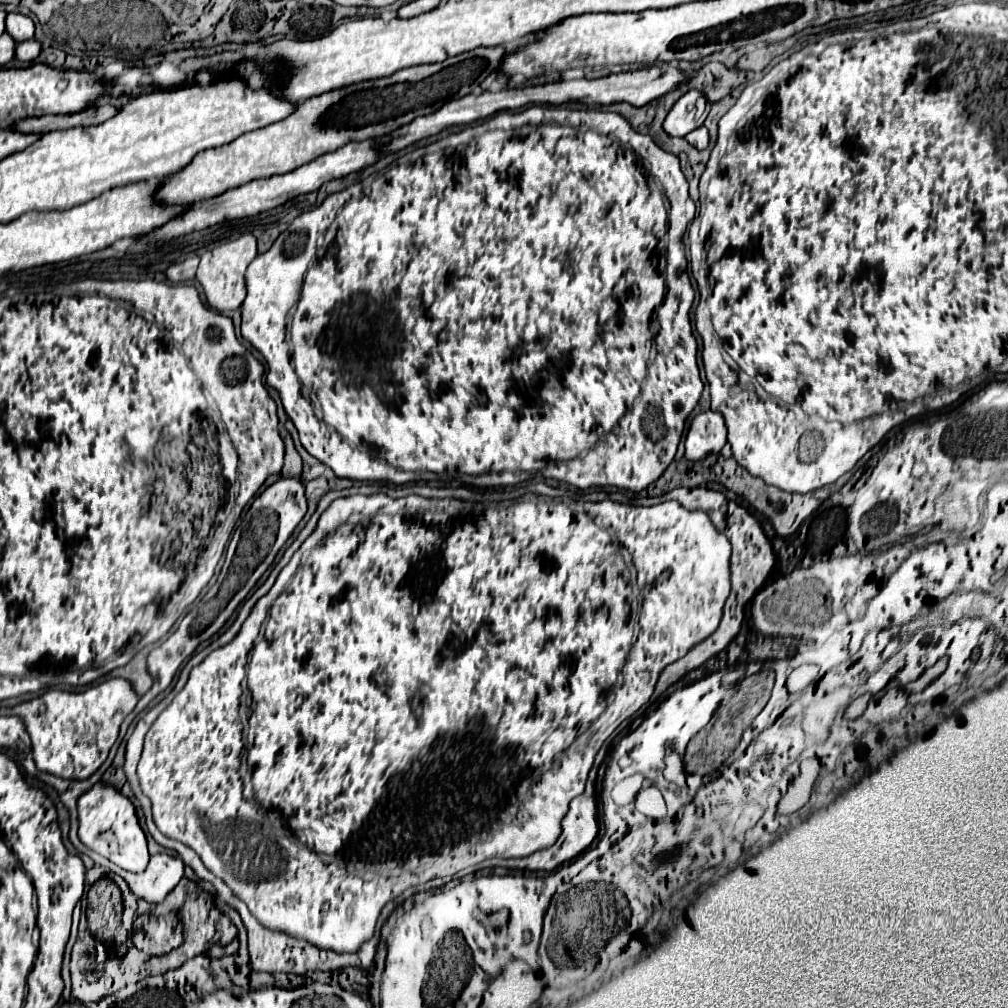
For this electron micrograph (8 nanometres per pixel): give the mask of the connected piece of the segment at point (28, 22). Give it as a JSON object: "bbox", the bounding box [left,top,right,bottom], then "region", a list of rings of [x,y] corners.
{"bbox":[5,13,35,45],"region":[[[9,13],[5,23],[7,23],[7,33],[13,37],[13,41],[15,41],[17,45],[19,45],[21,41],[33,39],[35,25],[33,25],[33,19],[31,19],[31,17],[21,15],[21,13]]]}

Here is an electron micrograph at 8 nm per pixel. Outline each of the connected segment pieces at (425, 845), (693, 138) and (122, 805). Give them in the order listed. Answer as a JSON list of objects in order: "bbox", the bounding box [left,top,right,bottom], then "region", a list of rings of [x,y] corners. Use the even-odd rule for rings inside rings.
[{"bbox":[137,493,731,953],"region":[[[379,493],[379,495],[369,495],[369,497],[365,497],[365,495],[353,495],[353,497],[345,497],[345,499],[335,499],[335,501],[329,505],[329,509],[321,515],[319,525],[317,525],[317,529],[313,531],[313,535],[301,545],[301,549],[293,555],[293,559],[287,563],[287,567],[279,573],[279,577],[277,577],[275,585],[271,587],[271,591],[255,603],[251,615],[249,615],[247,621],[243,623],[243,627],[241,627],[241,631],[237,633],[237,637],[235,637],[231,643],[227,643],[227,645],[215,649],[213,653],[209,653],[207,659],[205,659],[203,663],[199,663],[197,667],[193,667],[193,671],[191,671],[191,675],[189,675],[189,681],[187,681],[187,685],[183,687],[183,691],[181,691],[181,693],[173,699],[173,703],[157,717],[157,721],[153,723],[153,727],[149,729],[149,733],[147,733],[147,737],[145,737],[143,755],[141,755],[141,761],[139,761],[139,767],[137,767],[137,775],[139,775],[139,781],[141,781],[141,789],[143,789],[143,793],[145,793],[145,795],[151,799],[151,803],[153,803],[153,821],[155,821],[155,825],[161,829],[161,833],[167,835],[169,839],[180,841],[183,845],[191,847],[191,849],[201,857],[203,865],[205,865],[211,873],[215,873],[217,877],[221,877],[221,879],[225,881],[225,885],[233,891],[233,895],[239,897],[241,901],[245,901],[247,907],[249,907],[249,911],[251,911],[265,927],[283,931],[283,933],[287,933],[287,935],[291,935],[291,937],[295,937],[295,939],[305,939],[305,941],[309,941],[309,943],[313,943],[313,945],[317,945],[317,947],[323,947],[323,949],[341,949],[341,947],[343,947],[343,951],[353,953],[355,949],[359,949],[359,945],[361,945],[363,941],[369,941],[369,937],[375,933],[375,923],[377,923],[377,917],[379,917],[381,909],[385,907],[385,903],[391,901],[391,899],[395,899],[395,897],[399,897],[405,889],[415,887],[415,885],[425,883],[425,881],[435,879],[435,877],[447,877],[447,875],[453,875],[453,873],[457,873],[457,871],[461,871],[461,869],[465,869],[465,867],[471,867],[471,865],[475,865],[475,863],[479,863],[479,861],[485,861],[485,859],[493,859],[493,857],[499,857],[499,859],[519,859],[519,857],[527,857],[527,855],[531,855],[531,853],[535,853],[535,851],[539,851],[539,849],[551,847],[551,845],[559,839],[559,835],[561,835],[561,821],[563,821],[563,817],[565,817],[567,811],[569,811],[571,799],[577,797],[579,793],[583,793],[583,789],[585,789],[585,781],[587,781],[589,769],[591,769],[593,759],[595,759],[597,751],[601,749],[603,741],[605,741],[605,739],[607,739],[607,737],[609,737],[609,735],[611,735],[625,719],[629,719],[641,705],[645,705],[645,703],[649,701],[649,697],[651,697],[651,693],[653,693],[653,687],[655,687],[655,683],[657,683],[659,673],[661,673],[669,663],[673,663],[673,661],[677,661],[679,657],[683,657],[683,655],[691,649],[691,645],[699,643],[703,637],[709,637],[709,635],[717,629],[717,625],[719,625],[719,621],[721,621],[721,617],[723,617],[723,605],[725,605],[729,593],[731,593],[731,543],[729,543],[729,539],[713,527],[713,523],[711,523],[711,519],[707,517],[707,513],[703,513],[703,511],[689,511],[689,509],[685,509],[683,505],[679,505],[679,501],[665,501],[665,503],[653,505],[653,507],[631,507],[631,505],[621,505],[621,503],[613,502],[609,499],[598,503],[581,503],[581,501],[573,501],[573,499],[569,499],[569,501],[567,501],[567,499],[551,499],[551,497],[541,497],[541,495],[527,495],[527,497],[523,497],[521,501],[511,501],[511,503],[487,503],[487,501],[485,501],[485,503],[471,503],[471,501],[457,501],[457,499],[441,499],[441,501],[437,501],[437,499],[423,499],[423,497],[419,497],[419,495],[409,495],[409,497],[403,497],[403,499],[391,499],[391,497],[381,495],[381,493]],[[617,539],[619,539],[619,543],[621,543],[621,545],[631,553],[631,557],[633,557],[633,565],[635,565],[635,569],[637,569],[637,585],[639,585],[641,597],[643,597],[641,613],[639,613],[639,627],[641,627],[641,631],[639,631],[639,637],[637,637],[637,641],[635,641],[633,647],[631,647],[631,635],[633,635],[633,631],[627,627],[627,623],[629,623],[629,613],[631,613],[629,601],[631,601],[631,597],[633,597],[633,591],[631,591],[631,583],[629,583],[629,569],[627,569],[627,565],[625,565],[625,561],[623,561],[623,555],[621,555],[621,547],[611,545],[611,541],[617,541]],[[295,575],[297,575],[297,583],[307,583],[307,589],[299,589],[299,585],[297,585],[297,589],[287,589],[287,585],[291,583],[291,577],[295,577]],[[265,617],[267,617],[265,635],[263,635],[263,639],[261,639],[259,643],[255,643],[260,636],[263,619],[265,619]],[[245,665],[247,665],[247,685],[249,685],[251,697],[253,697],[253,709],[251,709],[251,717],[249,717],[249,733],[247,733],[247,739],[249,739],[249,743],[247,743],[247,745],[249,745],[247,765],[249,765],[251,781],[253,781],[253,797],[243,797],[243,791],[241,791],[243,779],[241,779],[241,775],[239,775],[239,769],[241,769],[241,751],[243,751],[243,723],[241,723],[241,719],[239,719],[239,703],[241,703],[241,681],[243,681],[243,677],[245,677]],[[621,667],[623,667],[623,679],[625,679],[625,681],[623,681],[623,687],[619,687],[619,689],[615,691],[613,701],[607,703],[607,695],[609,695],[608,690],[613,686],[613,683],[616,683]],[[511,757],[519,757],[519,765],[521,765],[523,769],[515,769],[515,765],[511,765]],[[537,761],[539,761],[539,763],[557,765],[557,767],[539,767],[539,769],[537,769],[537,767],[535,767],[535,765],[539,765]],[[529,777],[533,779],[533,781],[531,781],[531,787],[523,787],[523,785],[527,783]]]},{"bbox":[685,127,709,149],"region":[[[699,127],[699,129],[695,129],[695,131],[691,131],[691,133],[687,133],[685,135],[685,139],[695,147],[695,149],[705,149],[707,147],[707,143],[709,143],[709,133],[707,133],[707,127]]]},{"bbox":[77,783,150,873],"region":[[[97,783],[93,789],[83,793],[77,801],[79,807],[79,839],[91,851],[103,855],[125,871],[141,873],[145,871],[150,860],[147,837],[139,827],[133,803],[123,797],[113,787]]]}]

